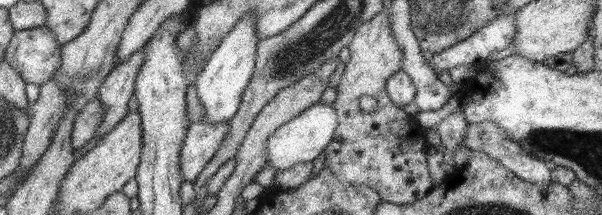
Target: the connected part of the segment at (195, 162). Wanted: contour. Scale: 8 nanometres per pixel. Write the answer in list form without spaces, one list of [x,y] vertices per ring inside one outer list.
[[[202,121],[190,123],[185,139],[179,149],[179,174],[183,181],[192,183],[203,166],[213,158],[229,128],[227,122],[203,124]]]

